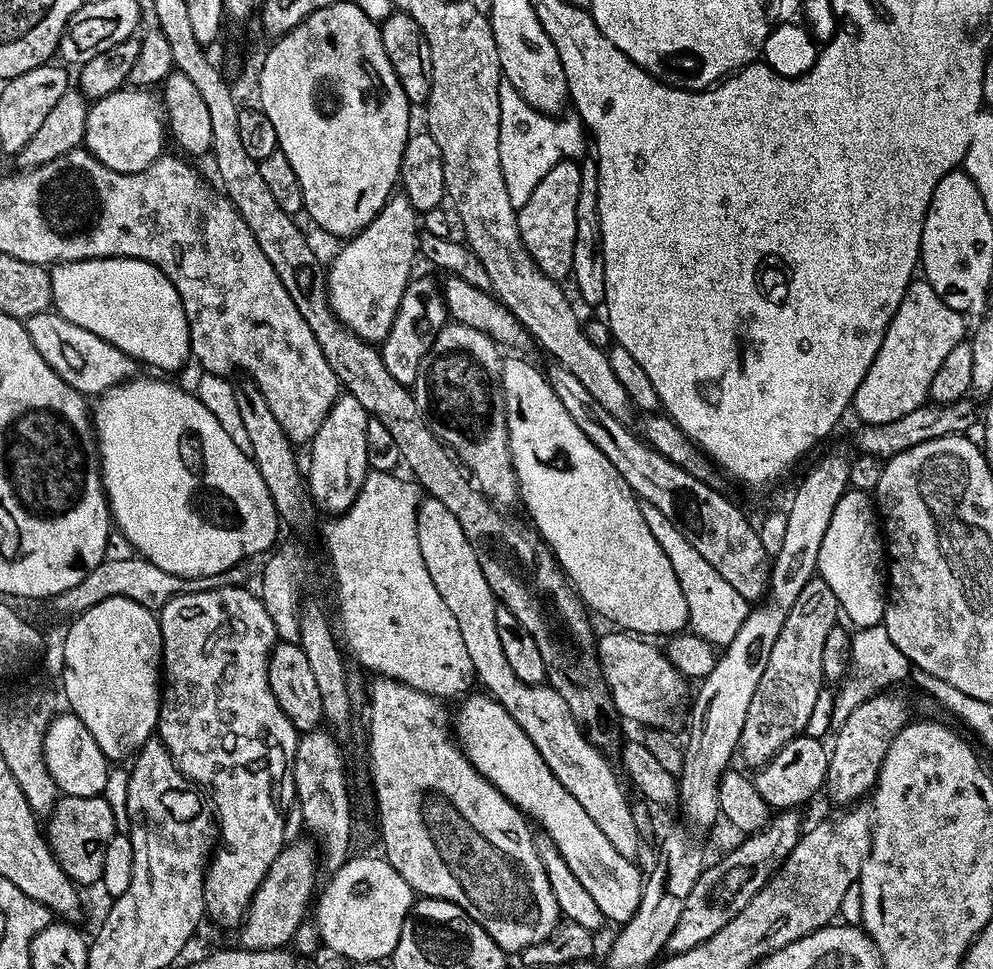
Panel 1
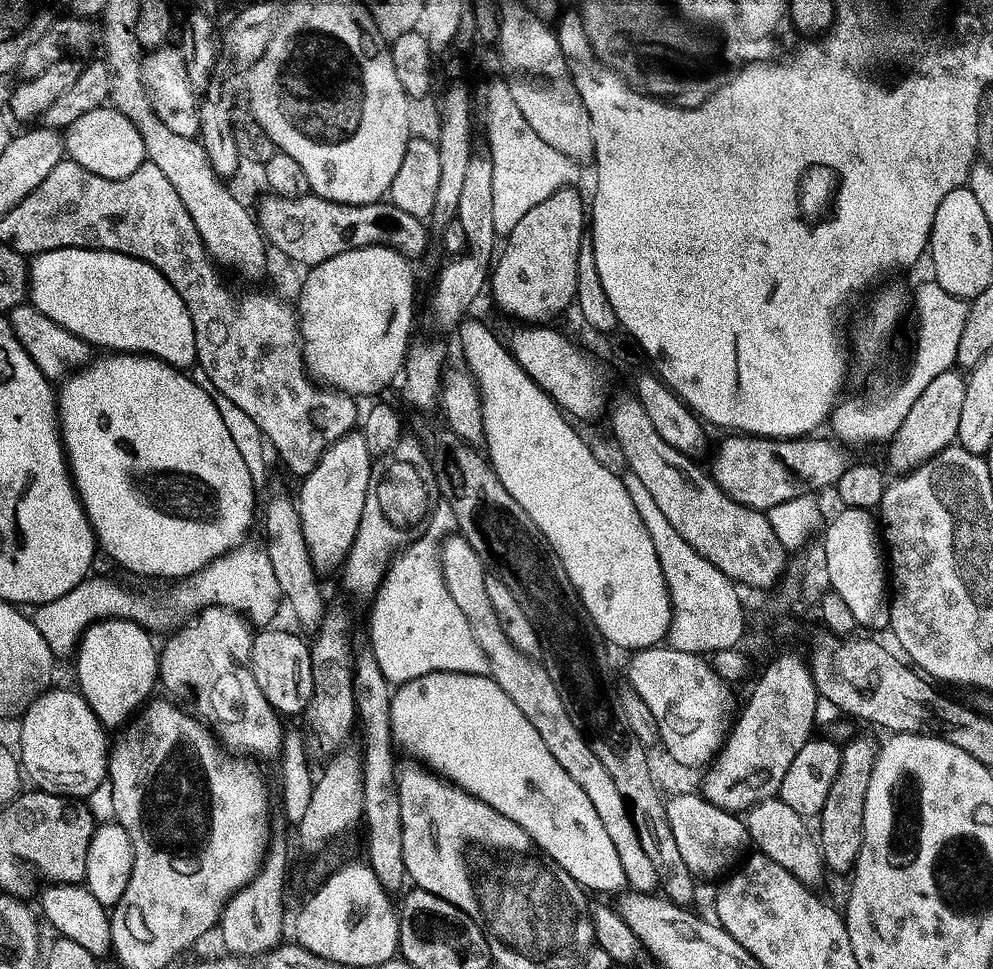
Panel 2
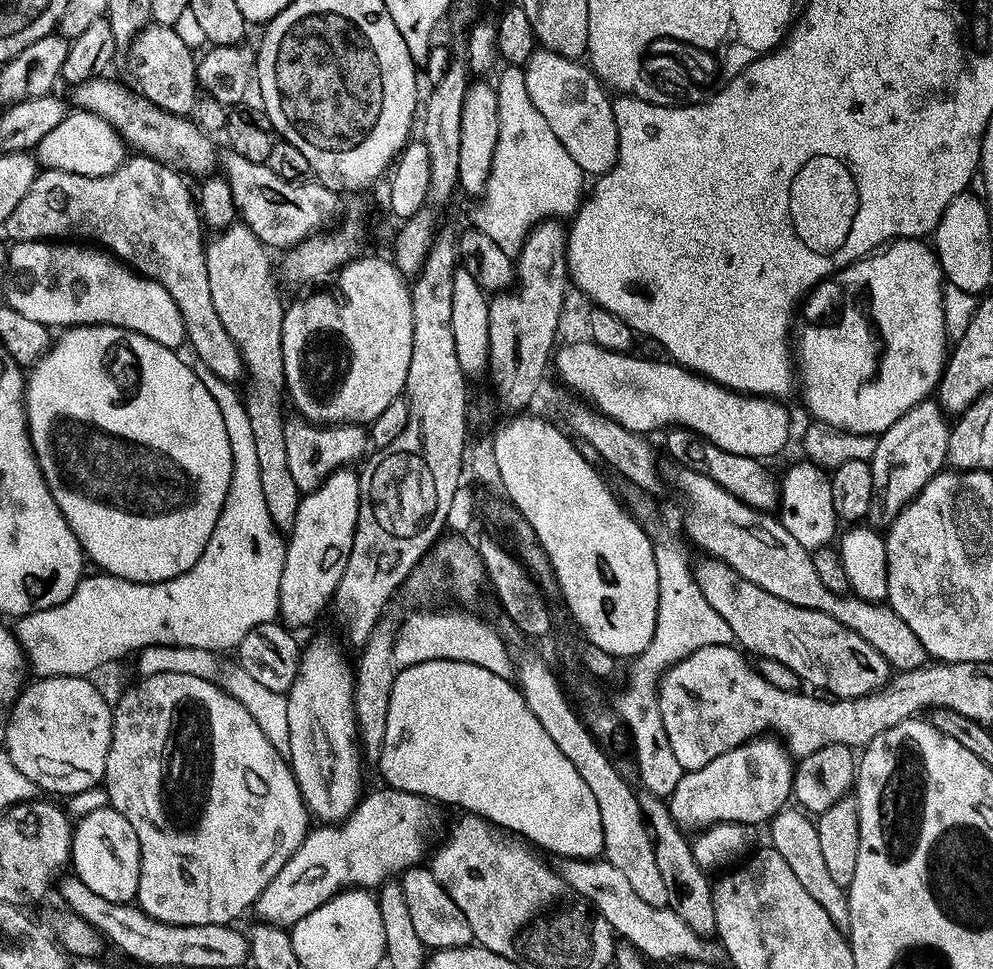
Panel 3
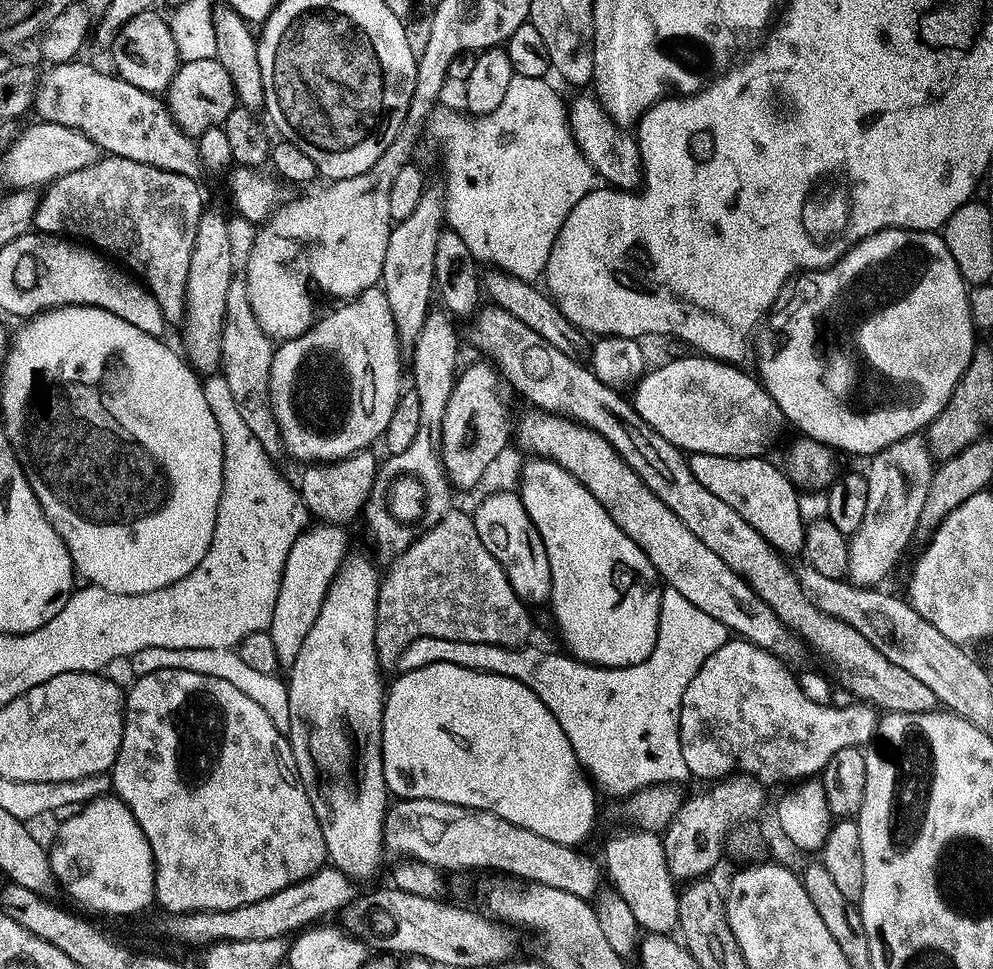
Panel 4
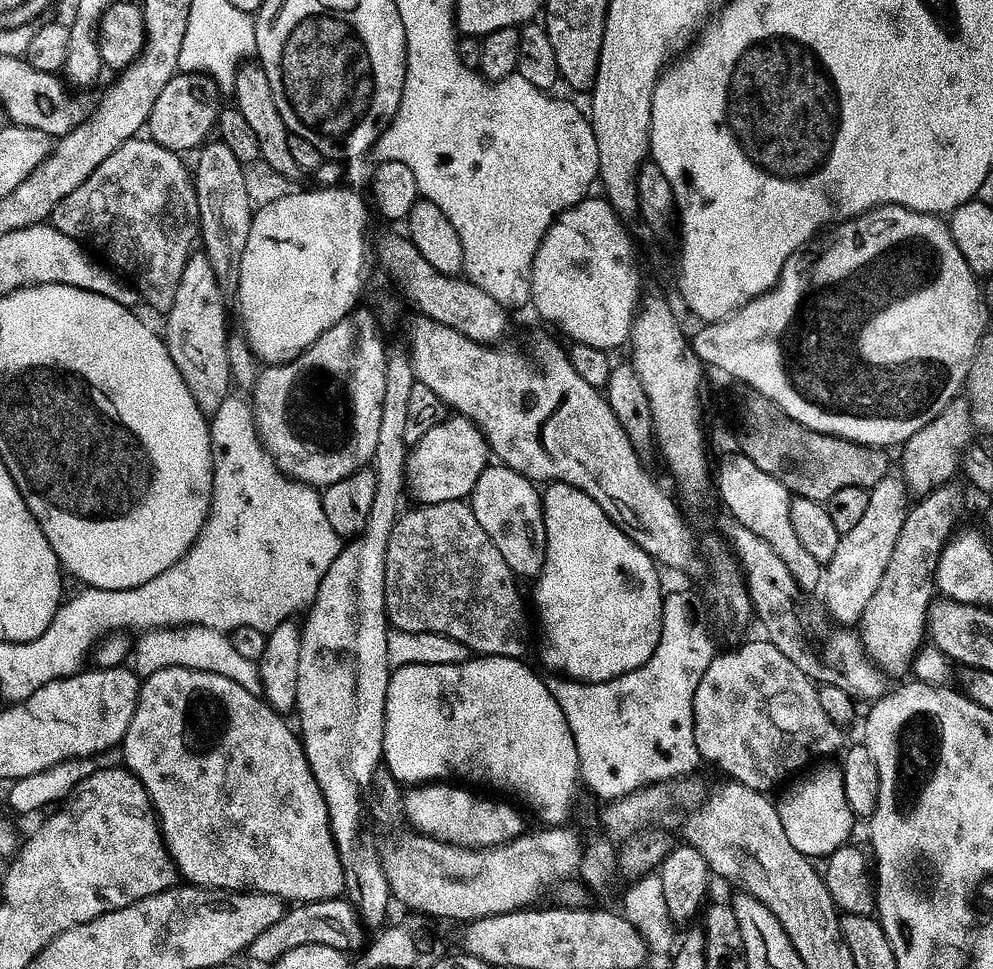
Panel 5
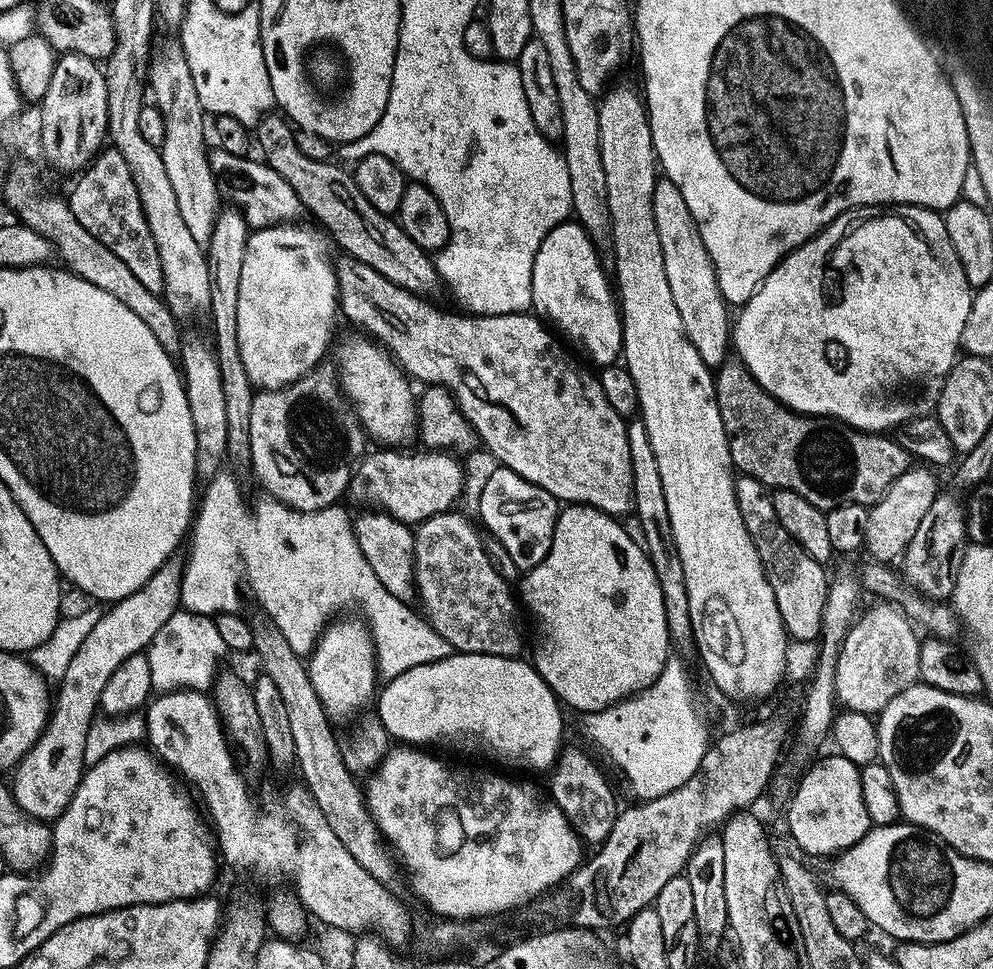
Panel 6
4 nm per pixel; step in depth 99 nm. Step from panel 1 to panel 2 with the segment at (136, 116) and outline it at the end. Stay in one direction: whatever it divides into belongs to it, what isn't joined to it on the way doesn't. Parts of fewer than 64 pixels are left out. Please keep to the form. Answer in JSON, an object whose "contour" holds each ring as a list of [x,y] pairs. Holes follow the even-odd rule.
{"contour":[[[101,106],[98,110],[90,110],[90,114],[82,114],[82,118],[66,129],[63,137],[67,159],[102,178],[126,178],[146,162],[142,134],[126,114],[111,106]]]}

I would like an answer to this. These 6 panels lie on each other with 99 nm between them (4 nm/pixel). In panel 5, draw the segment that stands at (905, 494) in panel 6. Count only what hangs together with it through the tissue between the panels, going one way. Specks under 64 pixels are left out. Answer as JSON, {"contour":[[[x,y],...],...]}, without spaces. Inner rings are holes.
{"contour":[[[957,398],[950,401],[946,410],[938,414],[938,418],[926,422],[926,426],[918,430],[918,434],[905,440],[902,445],[904,453],[900,456],[899,471],[902,473],[904,483],[908,485],[909,493],[921,498],[949,483],[957,475],[961,453],[973,443],[972,435],[974,435],[972,411],[968,408],[967,399]]]}

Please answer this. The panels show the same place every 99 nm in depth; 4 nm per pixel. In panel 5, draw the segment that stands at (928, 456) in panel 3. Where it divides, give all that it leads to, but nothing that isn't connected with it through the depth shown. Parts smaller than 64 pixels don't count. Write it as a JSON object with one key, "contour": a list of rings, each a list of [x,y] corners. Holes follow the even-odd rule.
{"contour":[[[895,475],[884,476],[882,482],[870,489],[861,521],[854,530],[841,535],[838,550],[823,569],[822,603],[833,621],[841,626],[859,625],[866,606],[870,606],[870,598],[874,598],[874,590],[878,590],[878,582],[882,582],[886,562],[890,562],[890,554],[894,554],[898,530],[902,530],[902,522],[910,507],[908,485]]]}

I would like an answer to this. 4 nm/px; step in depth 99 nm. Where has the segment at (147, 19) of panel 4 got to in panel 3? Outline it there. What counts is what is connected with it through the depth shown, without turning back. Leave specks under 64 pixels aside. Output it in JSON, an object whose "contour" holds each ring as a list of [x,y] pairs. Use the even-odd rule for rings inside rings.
{"contour":[[[149,23],[132,41],[130,51],[128,64],[132,67],[133,78],[140,86],[139,94],[170,114],[187,117],[195,109],[198,99],[197,57],[193,49],[188,48],[182,38],[178,38],[175,27]]]}

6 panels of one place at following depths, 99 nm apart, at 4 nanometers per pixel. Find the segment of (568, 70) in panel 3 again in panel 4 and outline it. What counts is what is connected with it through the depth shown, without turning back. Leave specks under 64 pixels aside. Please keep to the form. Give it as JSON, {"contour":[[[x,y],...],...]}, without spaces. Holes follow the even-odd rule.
{"contour":[[[588,96],[578,97],[568,108],[568,125],[572,127],[576,144],[588,159],[593,173],[599,179],[601,176],[605,185],[621,190],[639,189],[642,183],[642,165],[640,145],[637,144],[635,135],[612,121],[599,100]]]}

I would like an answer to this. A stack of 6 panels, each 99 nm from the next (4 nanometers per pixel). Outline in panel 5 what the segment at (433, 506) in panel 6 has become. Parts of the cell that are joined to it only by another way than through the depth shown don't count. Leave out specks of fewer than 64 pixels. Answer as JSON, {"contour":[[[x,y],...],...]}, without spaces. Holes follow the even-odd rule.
{"contour":[[[459,414],[449,415],[434,430],[426,434],[409,451],[404,467],[406,488],[413,501],[420,504],[437,504],[471,497],[482,470],[490,463],[490,449],[473,420]]]}

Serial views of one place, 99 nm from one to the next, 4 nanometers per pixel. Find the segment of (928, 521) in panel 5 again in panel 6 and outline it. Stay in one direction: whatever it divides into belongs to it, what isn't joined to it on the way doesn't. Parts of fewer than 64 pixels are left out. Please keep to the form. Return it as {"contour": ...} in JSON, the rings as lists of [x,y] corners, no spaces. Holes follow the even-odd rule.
{"contour":[[[876,602],[869,612],[861,611],[840,647],[836,659],[836,699],[849,712],[879,714],[895,696],[920,680],[920,642],[913,621],[903,607],[891,602]]]}

